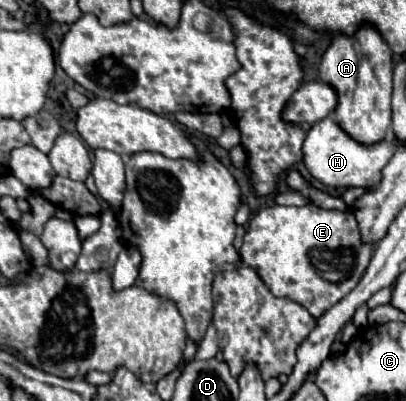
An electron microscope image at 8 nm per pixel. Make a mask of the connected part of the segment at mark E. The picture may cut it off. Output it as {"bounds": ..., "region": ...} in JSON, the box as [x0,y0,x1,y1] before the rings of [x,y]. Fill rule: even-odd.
{"bounds":[241,203,375,319],"region":[[[313,203],[305,207],[273,205],[251,219],[243,237],[241,261],[259,273],[273,295],[303,305],[311,317],[319,319],[359,283],[373,251],[375,243],[361,239],[351,209],[323,209]]]}

